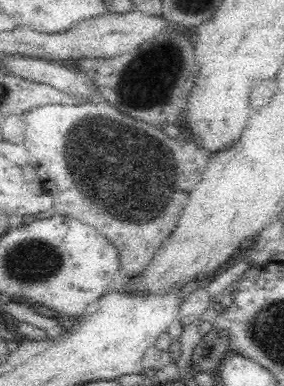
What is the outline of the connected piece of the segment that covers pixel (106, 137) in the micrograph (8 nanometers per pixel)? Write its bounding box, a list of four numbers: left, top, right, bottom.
[23,99,210,279]

